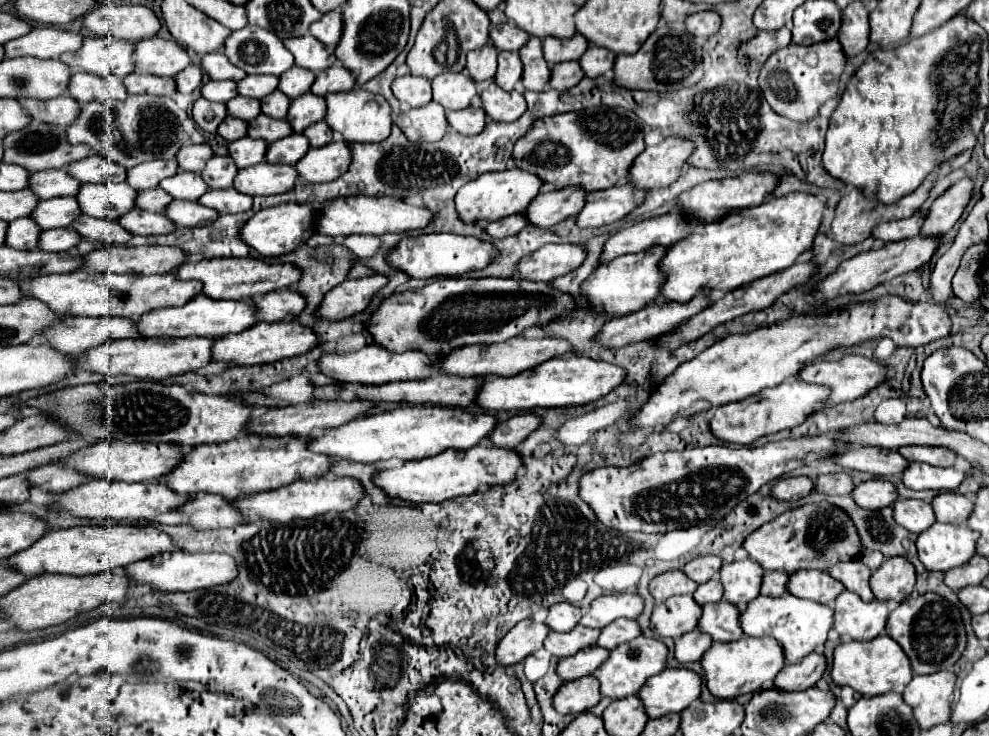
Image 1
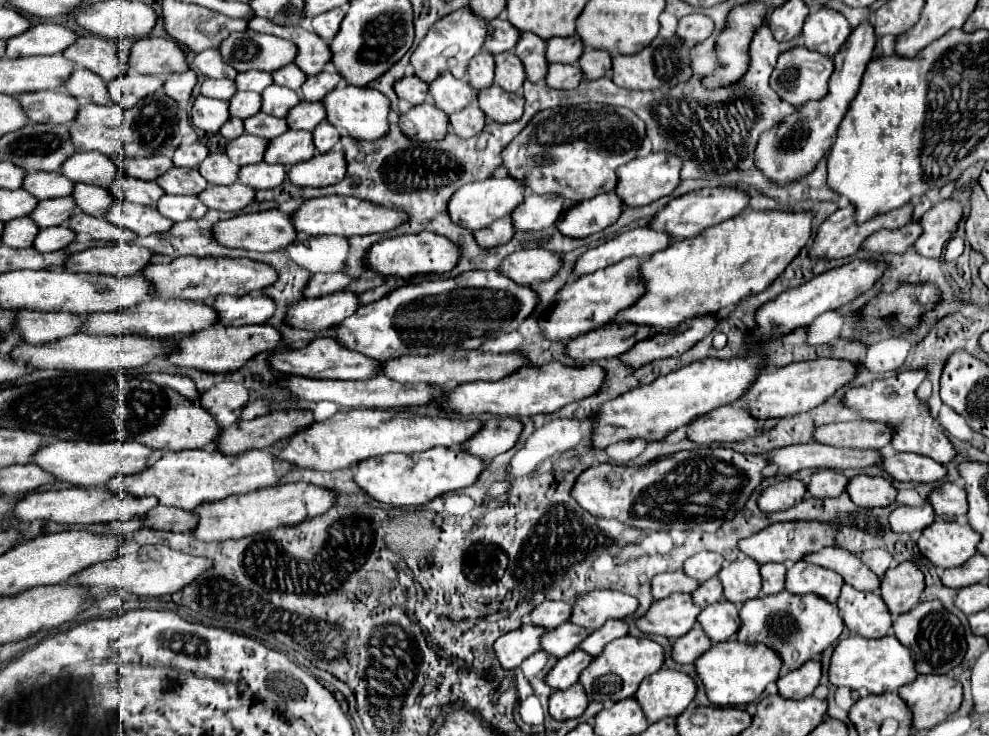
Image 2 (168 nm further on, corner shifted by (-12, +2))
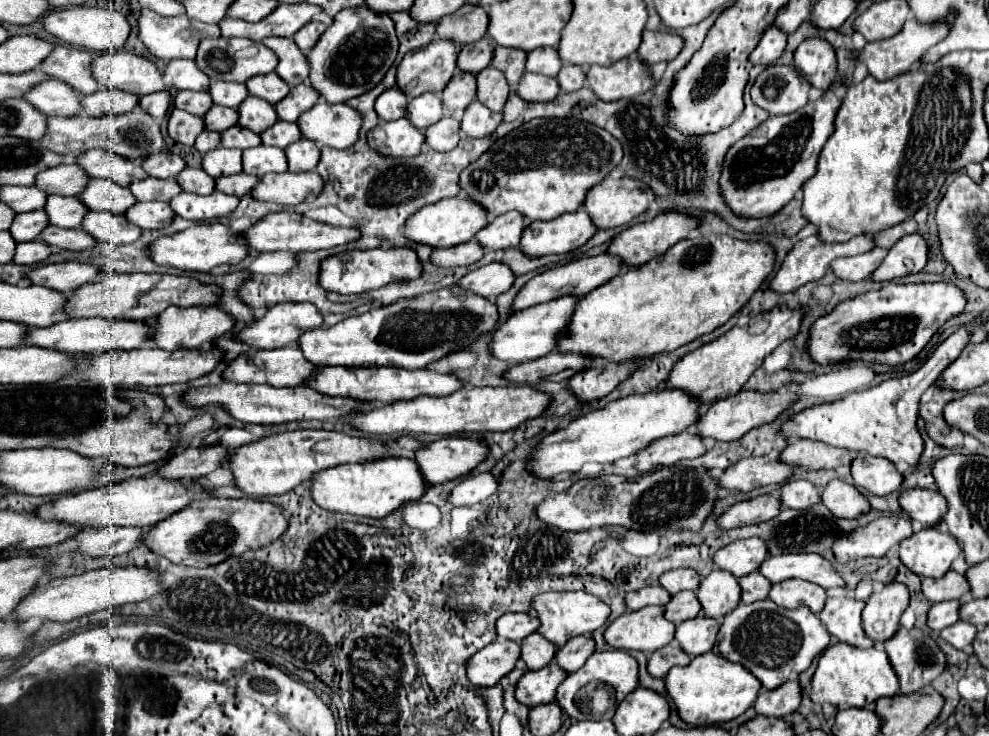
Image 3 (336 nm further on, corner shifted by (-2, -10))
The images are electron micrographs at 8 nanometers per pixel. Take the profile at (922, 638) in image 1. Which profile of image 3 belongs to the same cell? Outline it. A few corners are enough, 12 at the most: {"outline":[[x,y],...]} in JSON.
{"outline":[[900,628],[886,654],[900,692],[928,686],[946,656],[924,630]]}

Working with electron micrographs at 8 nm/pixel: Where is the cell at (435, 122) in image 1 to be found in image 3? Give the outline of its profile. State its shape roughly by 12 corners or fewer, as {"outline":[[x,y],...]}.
{"outline":[[408,120],[380,122],[366,134],[384,156],[416,156],[424,132]]}

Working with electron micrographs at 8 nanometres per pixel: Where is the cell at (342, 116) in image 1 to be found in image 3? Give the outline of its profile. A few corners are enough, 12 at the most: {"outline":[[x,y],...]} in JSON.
{"outline":[[318,100],[298,118],[304,138],[344,150],[362,116]]}

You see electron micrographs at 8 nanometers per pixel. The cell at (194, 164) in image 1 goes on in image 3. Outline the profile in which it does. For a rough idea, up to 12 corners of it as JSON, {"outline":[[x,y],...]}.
{"outline":[[168,150],[142,158],[144,172],[174,178],[184,160]]}

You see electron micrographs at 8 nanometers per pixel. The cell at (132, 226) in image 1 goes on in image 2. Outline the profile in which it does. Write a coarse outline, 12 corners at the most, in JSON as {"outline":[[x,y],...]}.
{"outline":[[118,200],[106,218],[150,236],[174,224],[156,208]]}

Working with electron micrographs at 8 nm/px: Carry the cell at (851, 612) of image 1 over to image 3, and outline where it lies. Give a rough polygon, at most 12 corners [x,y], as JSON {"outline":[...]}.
{"outline":[[830,598],[818,614],[840,642],[864,648],[864,602]]}

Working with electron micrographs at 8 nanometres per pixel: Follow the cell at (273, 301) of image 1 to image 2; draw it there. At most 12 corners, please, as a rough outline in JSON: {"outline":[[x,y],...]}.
{"outline":[[264,292],[218,296],[220,322],[264,324],[274,300]]}

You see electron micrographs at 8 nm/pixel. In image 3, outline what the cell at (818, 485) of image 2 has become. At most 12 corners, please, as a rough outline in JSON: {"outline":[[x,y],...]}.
{"outline":[[808,480],[780,488],[782,508],[806,510],[820,502],[820,488]]}

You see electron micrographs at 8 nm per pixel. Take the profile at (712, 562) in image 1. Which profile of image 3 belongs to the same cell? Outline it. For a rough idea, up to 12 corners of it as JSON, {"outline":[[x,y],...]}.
{"outline":[[690,568],[668,570],[660,586],[670,594],[696,590],[700,576]]}

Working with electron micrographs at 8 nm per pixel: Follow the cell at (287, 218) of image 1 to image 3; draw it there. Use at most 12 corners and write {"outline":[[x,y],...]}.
{"outline":[[196,224],[148,246],[158,266],[210,272],[246,258],[226,224]]}

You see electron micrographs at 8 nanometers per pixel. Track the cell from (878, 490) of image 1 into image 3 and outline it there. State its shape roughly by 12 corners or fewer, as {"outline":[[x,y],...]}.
{"outline":[[832,480],[822,504],[836,518],[858,518],[870,510],[854,486]]}

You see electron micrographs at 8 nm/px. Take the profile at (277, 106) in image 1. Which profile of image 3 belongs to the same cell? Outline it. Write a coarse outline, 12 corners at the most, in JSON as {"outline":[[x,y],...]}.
{"outline":[[256,96],[238,106],[238,124],[260,134],[276,122],[276,110]]}

